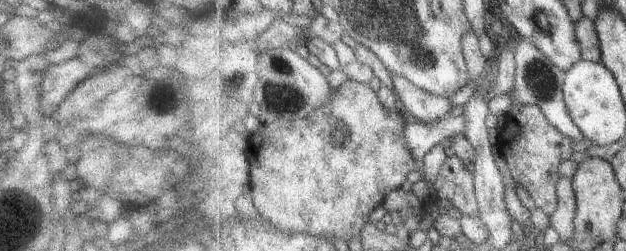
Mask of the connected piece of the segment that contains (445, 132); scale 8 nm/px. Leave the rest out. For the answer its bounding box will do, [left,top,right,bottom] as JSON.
[404,111,467,162]

